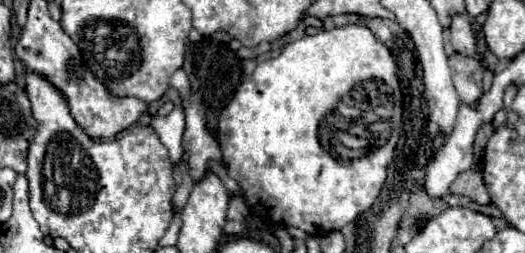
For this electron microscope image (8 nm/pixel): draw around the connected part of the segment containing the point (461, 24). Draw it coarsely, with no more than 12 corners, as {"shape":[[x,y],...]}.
{"shape":[[465,16],[449,32],[455,52],[475,56],[475,34]]}

